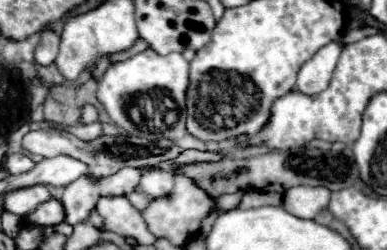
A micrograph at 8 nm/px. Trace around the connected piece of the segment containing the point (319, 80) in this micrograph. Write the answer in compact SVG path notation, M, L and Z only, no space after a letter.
M333 41L331 45L321 47L299 71L297 75L297 91L305 95L317 95L327 89L331 75L335 71L337 59L341 53L341 45Z

